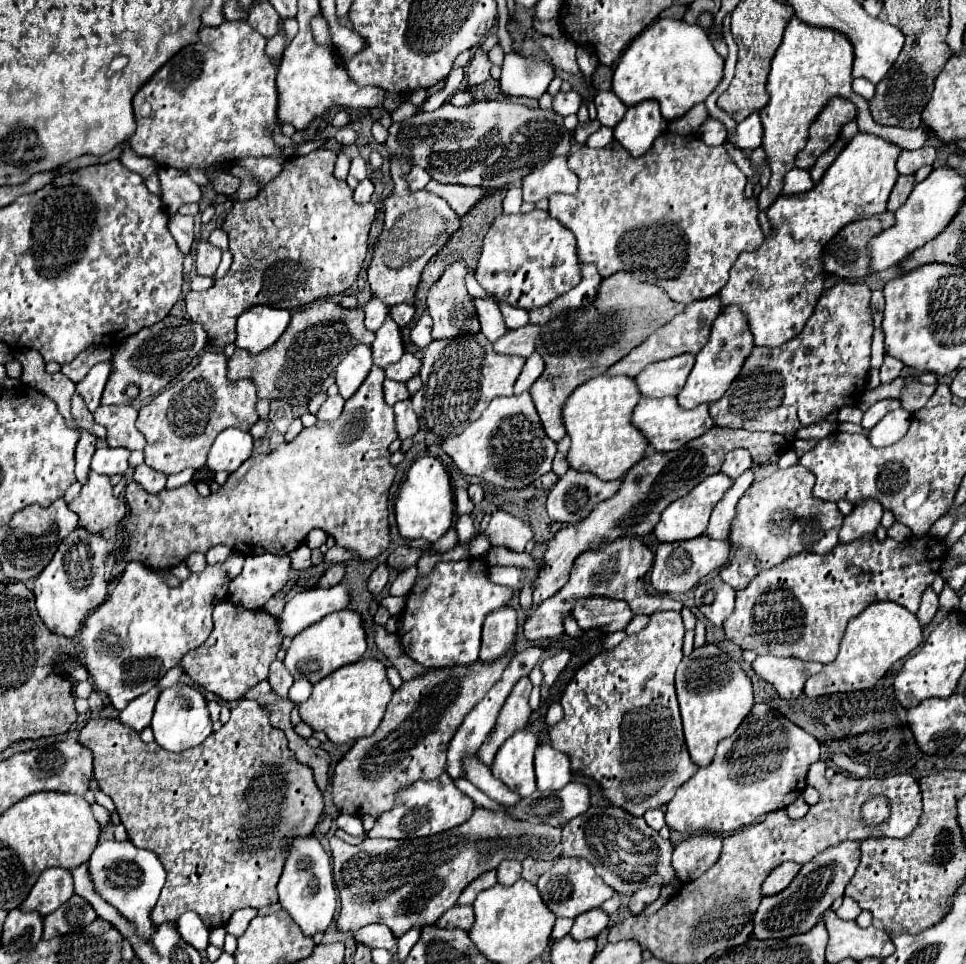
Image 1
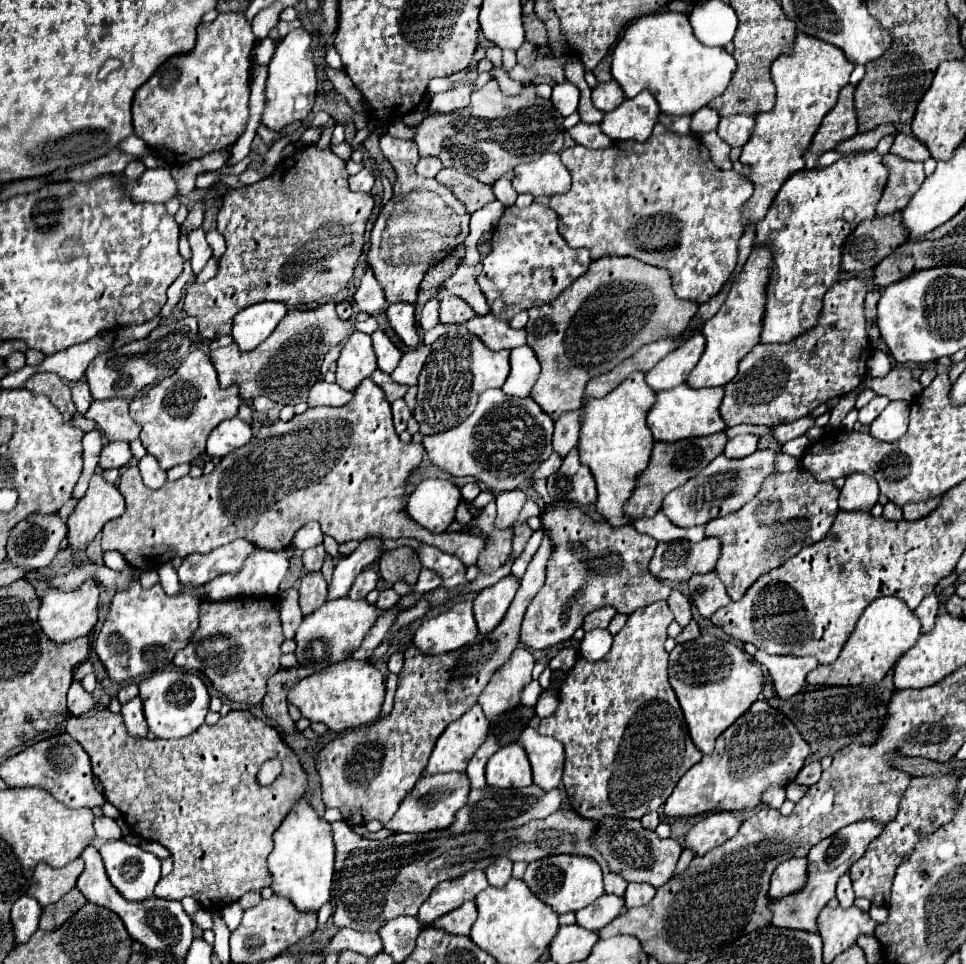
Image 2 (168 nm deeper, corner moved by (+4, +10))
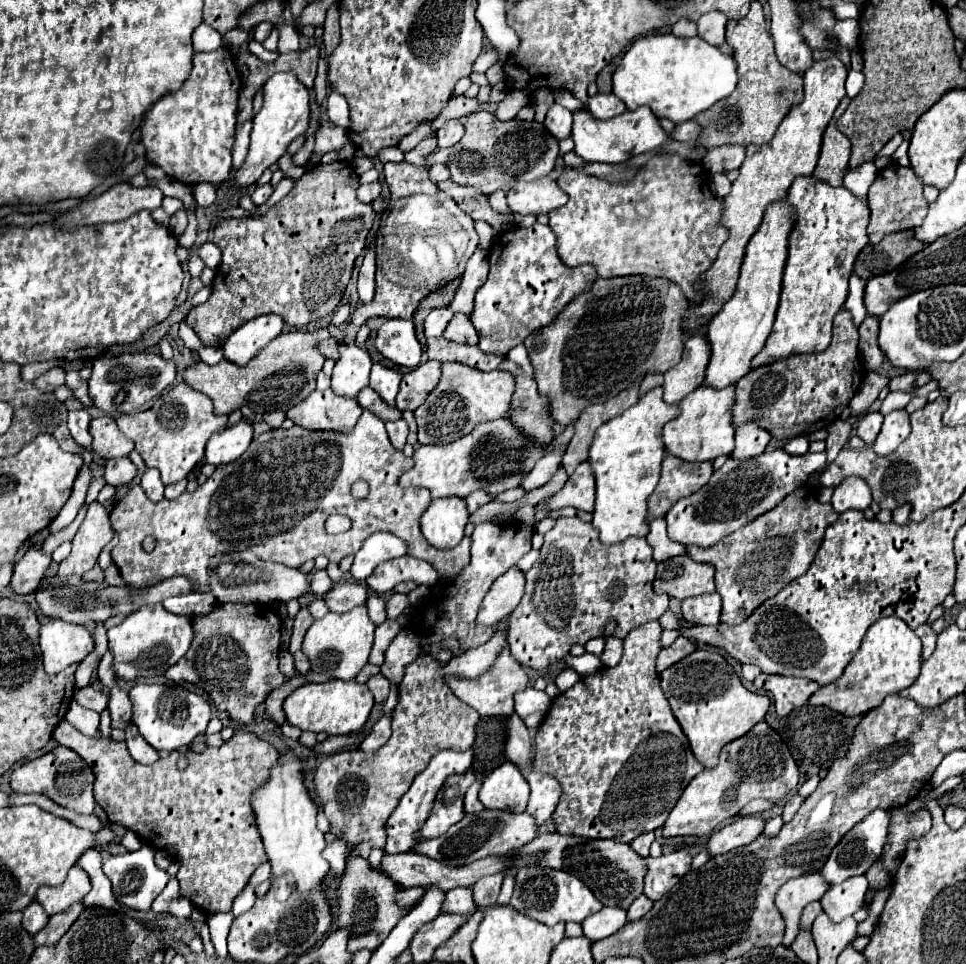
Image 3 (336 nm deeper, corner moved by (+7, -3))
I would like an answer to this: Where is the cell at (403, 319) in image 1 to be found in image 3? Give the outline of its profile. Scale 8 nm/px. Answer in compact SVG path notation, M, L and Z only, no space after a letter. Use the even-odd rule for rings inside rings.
M388 319L376 337L378 351L402 367L416 367L422 357L422 347L414 335L414 323L404 319Z

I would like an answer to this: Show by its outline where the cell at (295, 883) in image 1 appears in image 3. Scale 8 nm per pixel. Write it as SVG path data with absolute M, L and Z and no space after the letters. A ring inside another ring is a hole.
M292 753L282 755L278 759L278 765L272 769L270 781L254 793L252 807L256 813L268 861L272 865L272 879L290 873L296 881L296 889L300 893L310 893L312 889L318 889L326 879L326 875L330 873L330 863L322 855L324 847L328 845L324 833L316 829L318 809L308 797L300 771L302 765Z

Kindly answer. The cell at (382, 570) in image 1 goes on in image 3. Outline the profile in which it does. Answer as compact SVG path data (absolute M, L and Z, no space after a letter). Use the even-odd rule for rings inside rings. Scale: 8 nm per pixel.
M356 581L336 583L326 593L326 603L328 603L330 611L334 611L334 613L346 613L358 605L364 605L366 599L368 599L366 585L356 583Z

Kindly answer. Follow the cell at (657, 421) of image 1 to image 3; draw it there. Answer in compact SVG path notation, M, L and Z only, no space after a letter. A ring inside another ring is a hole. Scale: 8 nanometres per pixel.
M698 387L686 395L678 407L680 415L668 421L662 429L662 441L670 455L684 461L714 461L720 455L730 455L734 449L734 429L732 429L732 405L734 387L714 391L710 387Z

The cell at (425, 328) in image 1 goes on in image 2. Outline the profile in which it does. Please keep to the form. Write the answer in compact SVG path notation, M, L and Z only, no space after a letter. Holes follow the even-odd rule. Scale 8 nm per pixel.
M431 298L431 300L423 306L419 324L421 324L421 328L423 328L425 332L431 330L431 328L435 328L435 326L439 324L439 298Z

